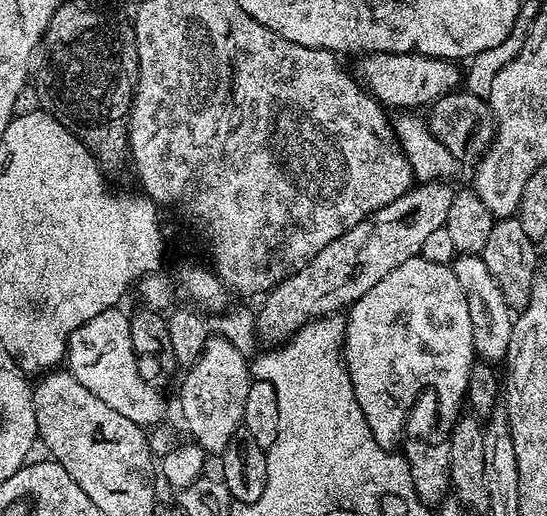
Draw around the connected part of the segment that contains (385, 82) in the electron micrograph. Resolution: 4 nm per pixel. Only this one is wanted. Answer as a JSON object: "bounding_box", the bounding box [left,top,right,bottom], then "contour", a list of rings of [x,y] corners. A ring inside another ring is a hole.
{"bounding_box":[361,53,464,108],"contour":[[[420,53],[412,54],[368,54],[361,59],[361,81],[368,87],[369,93],[383,107],[406,106],[402,108],[425,107],[427,104],[443,98],[444,95],[459,89],[464,74],[457,61],[433,58]]]}

